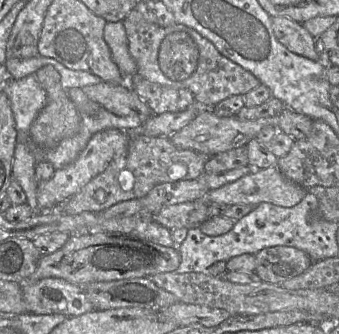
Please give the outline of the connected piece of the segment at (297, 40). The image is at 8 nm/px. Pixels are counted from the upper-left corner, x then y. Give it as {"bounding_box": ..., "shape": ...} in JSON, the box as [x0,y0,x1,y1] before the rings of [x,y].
{"bounding_box":[271,17,319,62],"shape":[[[271,17],[272,29],[277,40],[291,52],[319,62],[314,37],[298,22],[287,17]]]}

